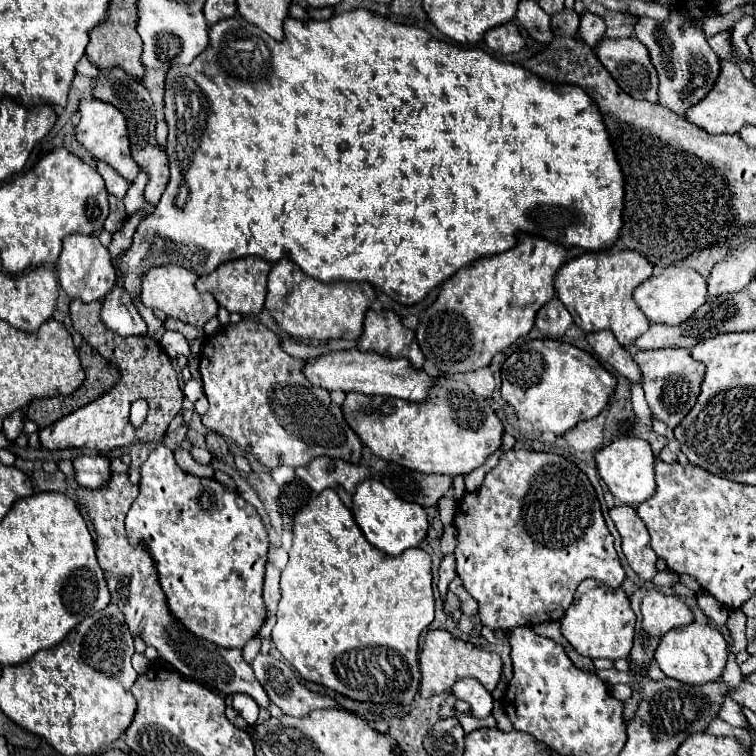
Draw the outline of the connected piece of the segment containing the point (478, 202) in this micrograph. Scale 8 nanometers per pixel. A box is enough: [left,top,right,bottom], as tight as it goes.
[102,9,624,337]

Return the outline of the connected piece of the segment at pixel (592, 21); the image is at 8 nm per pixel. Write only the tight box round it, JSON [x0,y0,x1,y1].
[580,13,606,47]

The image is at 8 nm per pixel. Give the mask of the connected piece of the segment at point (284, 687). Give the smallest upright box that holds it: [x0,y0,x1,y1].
[252,653,344,717]

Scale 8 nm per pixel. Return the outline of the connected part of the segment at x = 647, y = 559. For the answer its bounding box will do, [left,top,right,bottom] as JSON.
[610,505,658,581]

